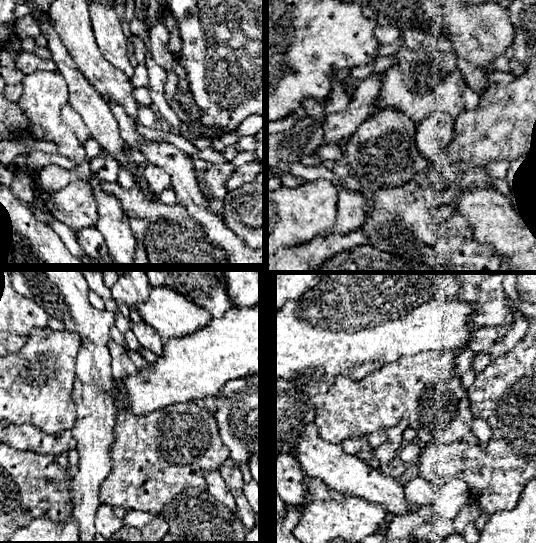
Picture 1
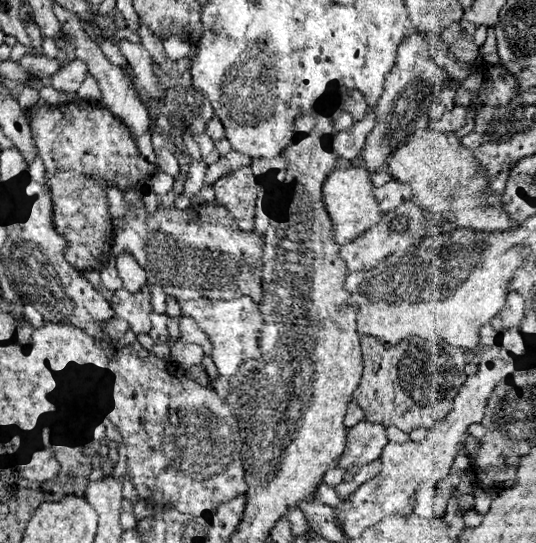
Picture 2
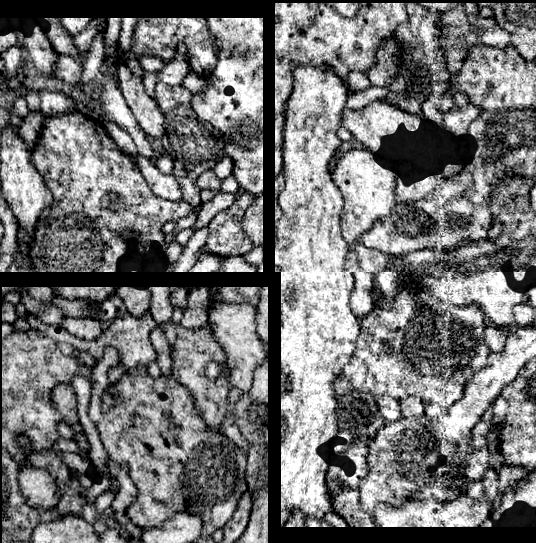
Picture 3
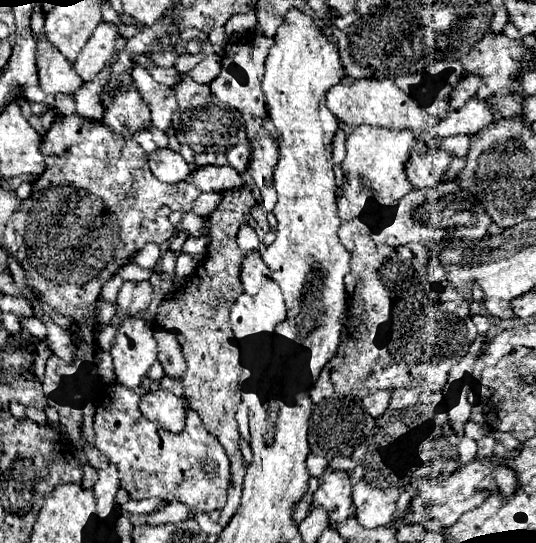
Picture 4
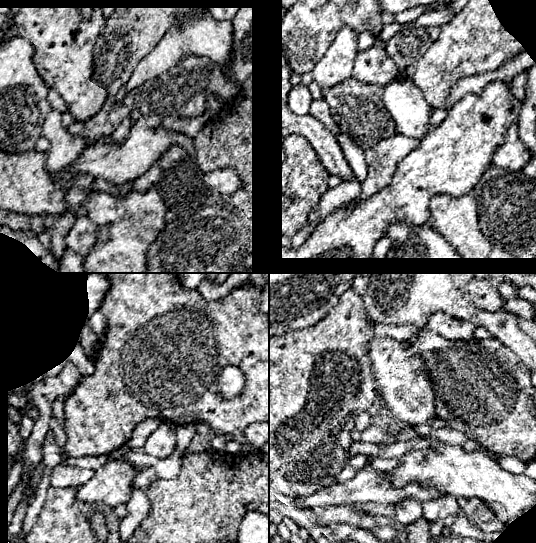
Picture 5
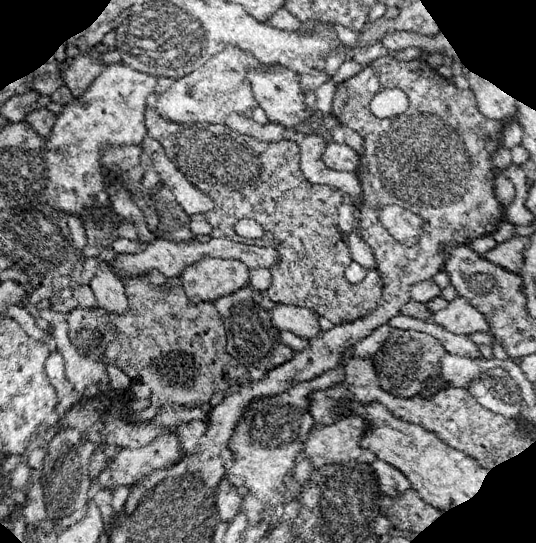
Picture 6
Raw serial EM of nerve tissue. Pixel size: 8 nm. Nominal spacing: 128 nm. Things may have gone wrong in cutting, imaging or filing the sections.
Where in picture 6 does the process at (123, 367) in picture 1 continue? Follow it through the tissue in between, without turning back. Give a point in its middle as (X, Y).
(218, 88)

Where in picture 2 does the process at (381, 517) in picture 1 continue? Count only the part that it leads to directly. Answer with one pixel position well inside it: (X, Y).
(405, 466)

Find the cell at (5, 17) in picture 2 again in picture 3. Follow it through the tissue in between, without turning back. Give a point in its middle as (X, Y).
(13, 58)

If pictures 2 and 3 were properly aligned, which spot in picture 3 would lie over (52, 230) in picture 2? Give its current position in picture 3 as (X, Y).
(52, 257)

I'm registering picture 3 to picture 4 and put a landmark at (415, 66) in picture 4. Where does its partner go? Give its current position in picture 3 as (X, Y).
(419, 85)

